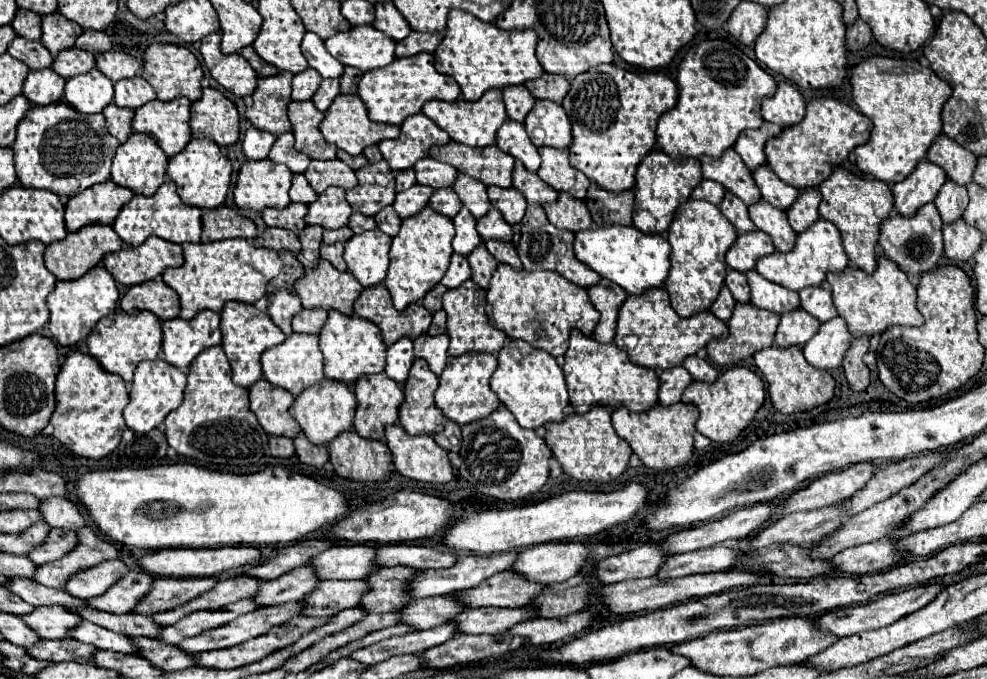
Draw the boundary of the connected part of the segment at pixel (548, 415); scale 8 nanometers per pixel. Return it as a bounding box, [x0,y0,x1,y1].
[491,341,569,429]

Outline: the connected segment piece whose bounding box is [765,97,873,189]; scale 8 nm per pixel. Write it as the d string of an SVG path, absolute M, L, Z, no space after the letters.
M831 97L811 99L805 109L807 113L801 123L783 127L781 135L771 137L765 143L769 167L779 175L779 179L797 189L817 187L825 181L835 165L841 165L857 145L869 139L873 129L873 123L863 113Z

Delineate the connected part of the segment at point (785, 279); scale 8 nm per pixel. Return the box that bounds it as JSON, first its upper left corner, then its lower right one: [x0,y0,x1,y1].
[757,219,849,291]

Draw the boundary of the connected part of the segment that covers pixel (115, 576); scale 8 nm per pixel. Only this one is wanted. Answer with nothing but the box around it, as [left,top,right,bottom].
[65,559,129,599]

